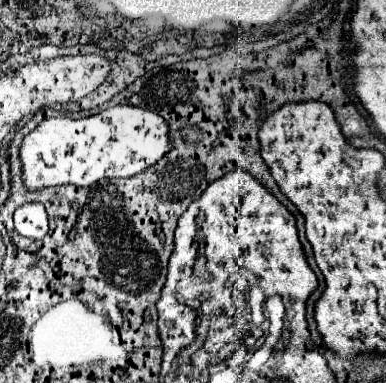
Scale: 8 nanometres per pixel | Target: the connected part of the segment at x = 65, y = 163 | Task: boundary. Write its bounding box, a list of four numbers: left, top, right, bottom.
[19,106,171,192]

